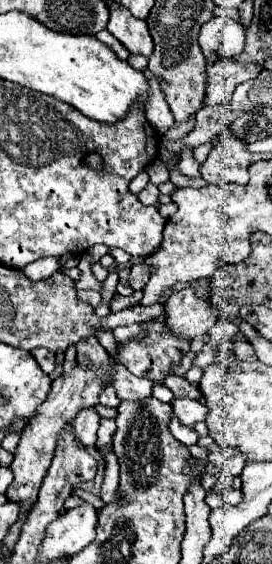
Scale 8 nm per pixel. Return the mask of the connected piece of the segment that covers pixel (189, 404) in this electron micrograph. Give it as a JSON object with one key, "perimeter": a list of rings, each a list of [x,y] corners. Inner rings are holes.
{"perimeter":[[[190,398],[172,400],[172,410],[184,426],[194,426],[196,422],[204,422],[208,414],[208,408],[204,404],[200,404],[198,400],[190,400]]]}

